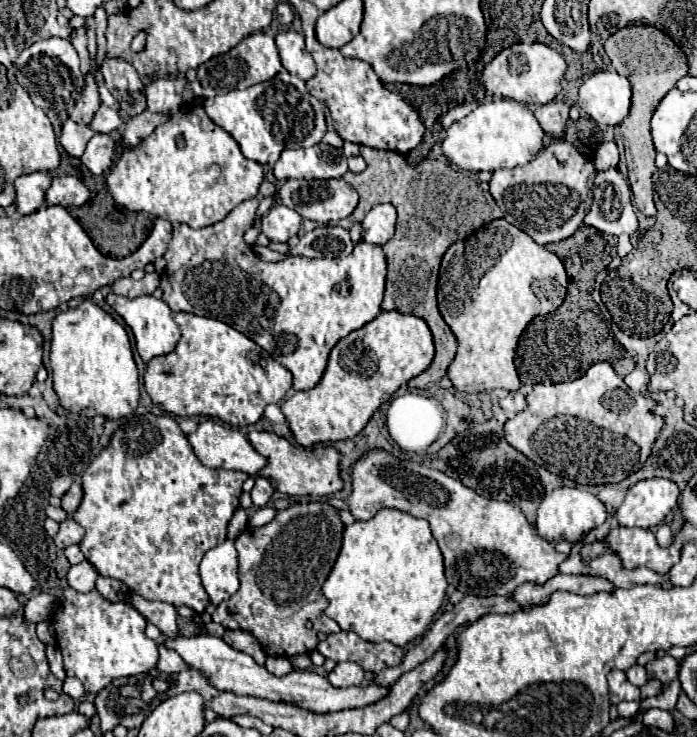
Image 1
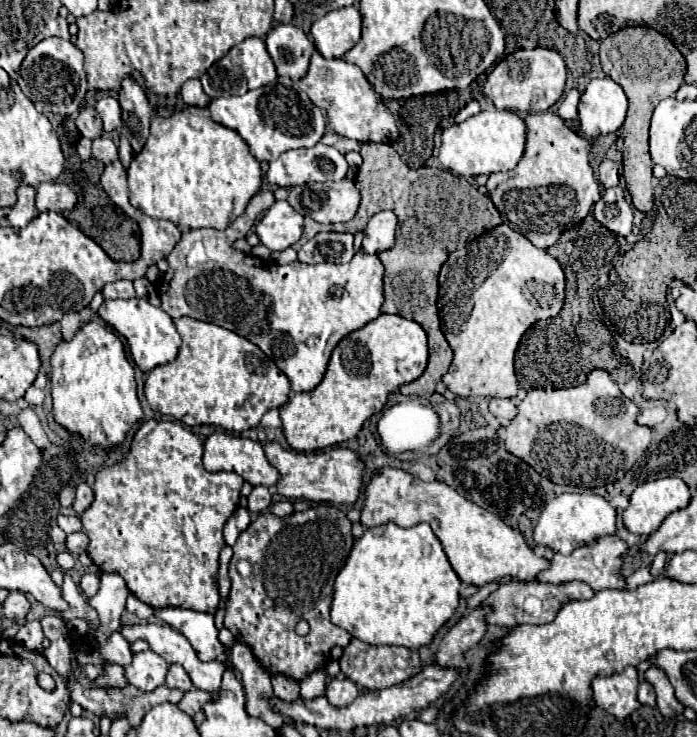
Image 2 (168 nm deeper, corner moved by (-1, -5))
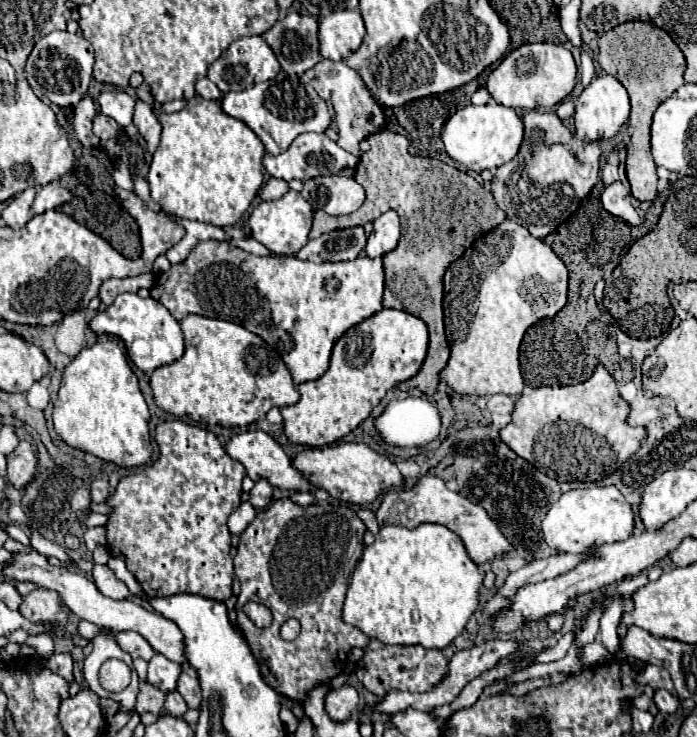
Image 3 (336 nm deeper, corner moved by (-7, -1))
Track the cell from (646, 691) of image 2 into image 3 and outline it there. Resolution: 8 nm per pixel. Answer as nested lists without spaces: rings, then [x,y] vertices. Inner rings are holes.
[[[657,690],[653,700],[655,700],[657,708],[659,708],[661,712],[667,712],[667,714],[673,714],[673,712],[681,706],[679,698],[677,698],[677,696],[673,696],[673,694],[671,694],[671,692],[667,692],[667,690]]]

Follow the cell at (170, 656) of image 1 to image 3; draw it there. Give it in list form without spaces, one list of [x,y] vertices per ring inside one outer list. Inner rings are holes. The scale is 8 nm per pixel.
[[[183,672],[179,678],[179,684],[177,684],[177,692],[183,696],[183,700],[187,700],[189,708],[199,708],[201,688],[199,688],[199,680],[195,674]]]

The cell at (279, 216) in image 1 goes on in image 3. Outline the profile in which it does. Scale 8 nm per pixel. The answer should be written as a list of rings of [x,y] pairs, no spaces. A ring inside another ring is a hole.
[[[289,190],[283,198],[279,200],[269,200],[269,202],[261,202],[251,214],[249,214],[249,228],[251,228],[251,236],[261,242],[265,248],[269,248],[273,254],[279,256],[289,256],[289,254],[297,254],[301,246],[307,244],[309,240],[309,230],[311,230],[311,222],[313,222],[313,208],[311,204],[307,204],[307,200],[303,200],[303,196],[295,190]]]

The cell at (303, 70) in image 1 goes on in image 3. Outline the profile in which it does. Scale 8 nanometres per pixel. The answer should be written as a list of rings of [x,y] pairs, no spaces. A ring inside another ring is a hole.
[[[289,12],[271,30],[267,30],[263,38],[285,72],[303,74],[321,60],[317,20],[313,16]]]

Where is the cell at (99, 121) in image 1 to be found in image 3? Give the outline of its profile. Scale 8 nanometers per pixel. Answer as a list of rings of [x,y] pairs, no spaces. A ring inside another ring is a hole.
[[[113,90],[113,92],[101,92],[99,96],[99,108],[101,114],[111,116],[119,126],[129,126],[133,120],[133,108],[135,108],[135,98],[131,98],[123,90]]]

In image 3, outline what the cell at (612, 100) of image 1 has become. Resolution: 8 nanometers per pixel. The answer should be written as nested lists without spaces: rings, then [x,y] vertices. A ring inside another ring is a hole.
[[[609,74],[595,76],[575,102],[575,114],[573,114],[575,138],[583,142],[609,140],[619,132],[619,128],[627,122],[627,118],[629,118],[629,96],[623,84]]]

